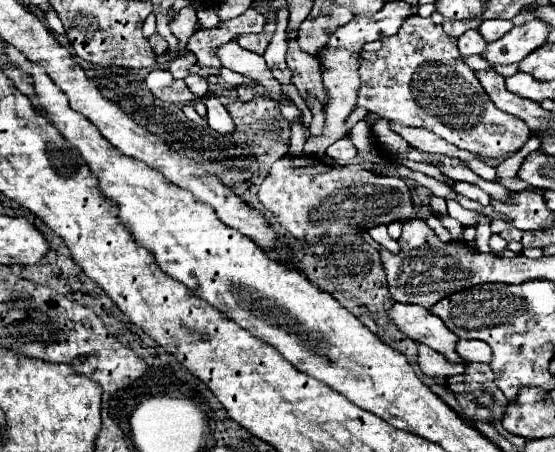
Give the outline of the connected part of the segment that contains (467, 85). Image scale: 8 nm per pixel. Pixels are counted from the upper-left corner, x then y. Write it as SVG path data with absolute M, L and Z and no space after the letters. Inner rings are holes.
M430 17L407 18L397 34L381 42L383 48L379 52L361 51L361 86L355 110L365 108L393 124L425 128L483 160L509 156L529 140L525 122L495 108L473 70L463 62L457 38L447 36L442 26L434 24Z

